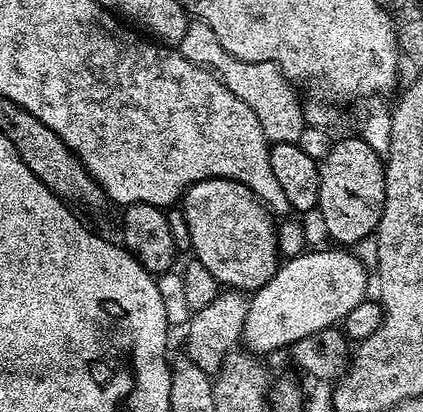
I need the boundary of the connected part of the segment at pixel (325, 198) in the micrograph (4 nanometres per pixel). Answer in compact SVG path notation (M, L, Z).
M352 134L345 140L337 139L326 158L319 161L318 217L329 238L337 240L337 245L355 246L360 240L369 239L382 218L386 202L385 161L372 146L369 141Z

